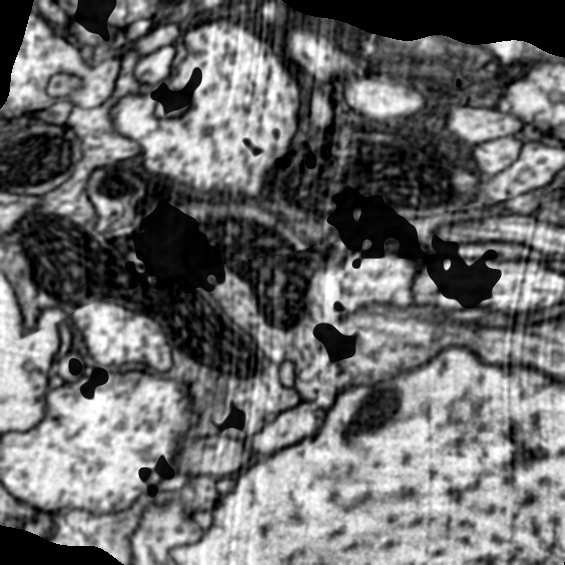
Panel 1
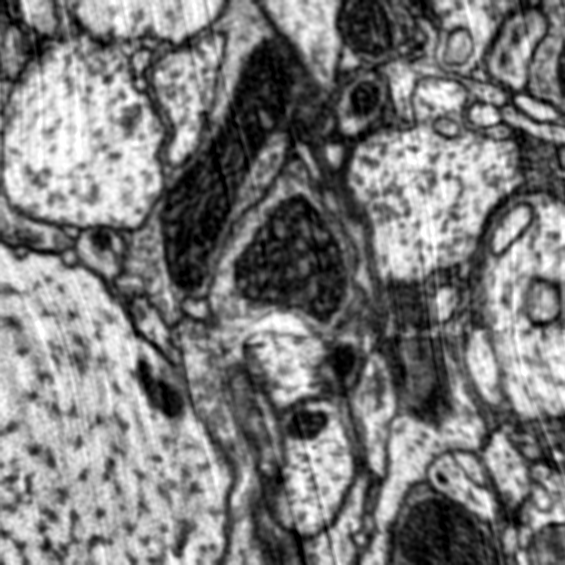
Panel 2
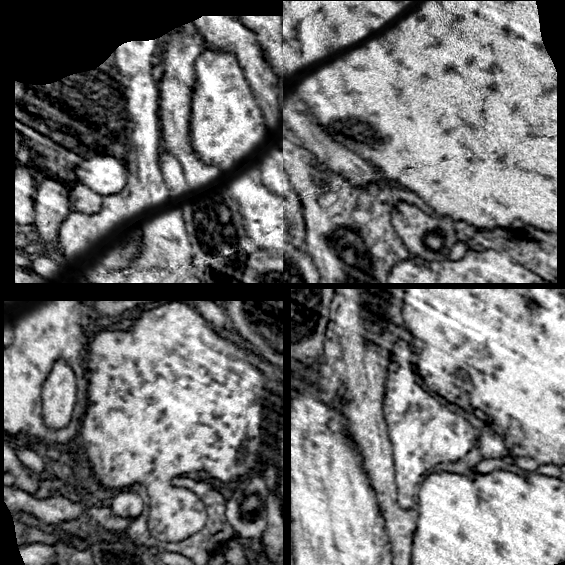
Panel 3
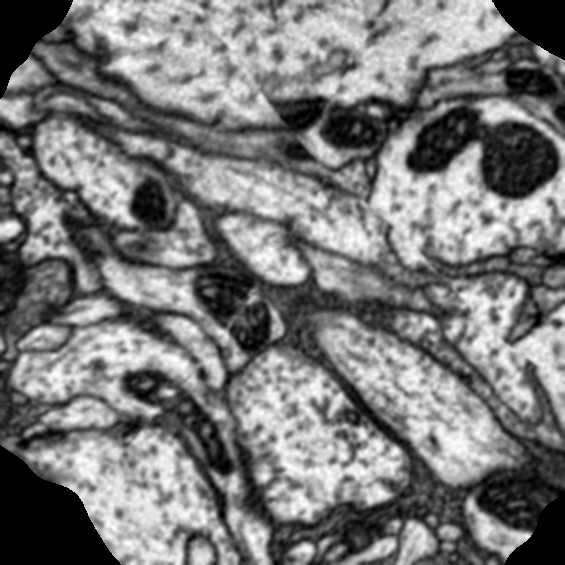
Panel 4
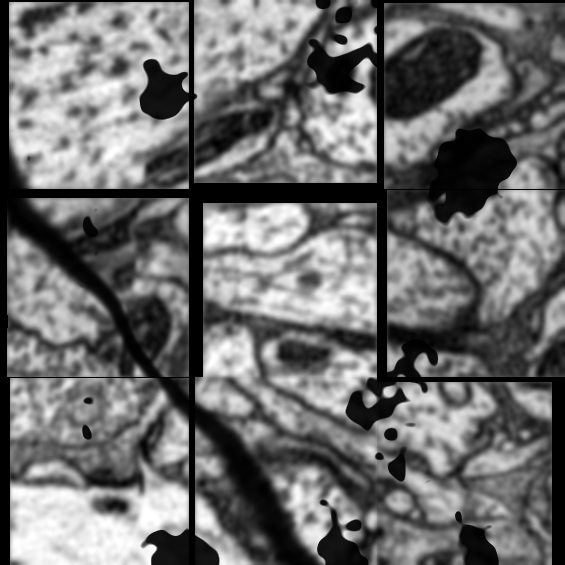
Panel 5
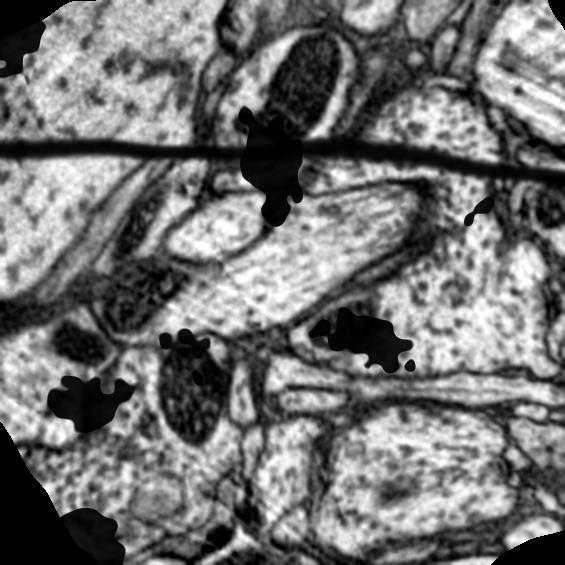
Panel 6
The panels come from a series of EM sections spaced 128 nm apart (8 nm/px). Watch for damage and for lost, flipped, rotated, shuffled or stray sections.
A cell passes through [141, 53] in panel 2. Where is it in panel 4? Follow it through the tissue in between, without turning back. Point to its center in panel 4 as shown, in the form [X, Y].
[561, 276]

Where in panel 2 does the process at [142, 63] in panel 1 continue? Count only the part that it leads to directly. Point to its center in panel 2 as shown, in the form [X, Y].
[483, 115]

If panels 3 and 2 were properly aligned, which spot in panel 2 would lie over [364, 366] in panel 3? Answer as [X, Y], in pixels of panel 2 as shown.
[232, 158]

